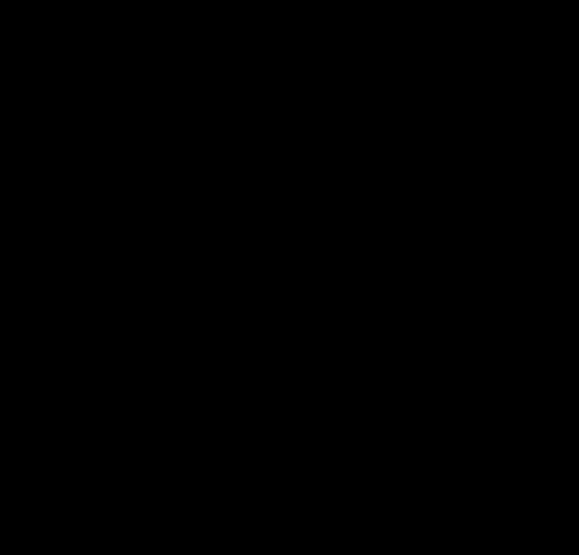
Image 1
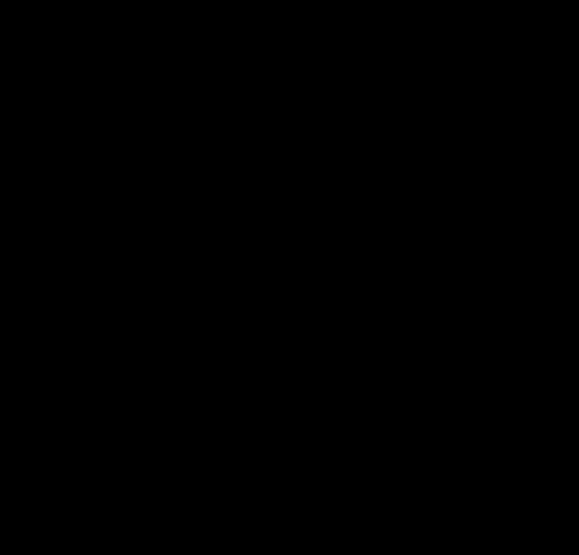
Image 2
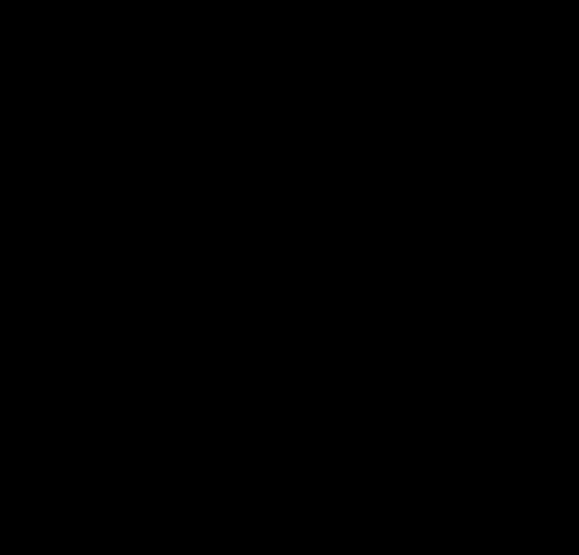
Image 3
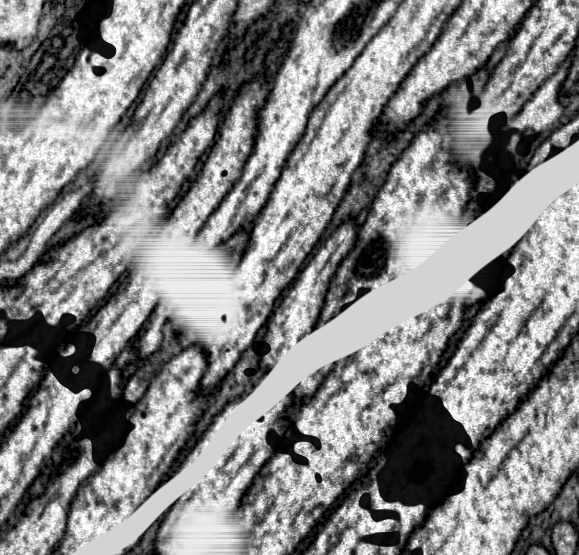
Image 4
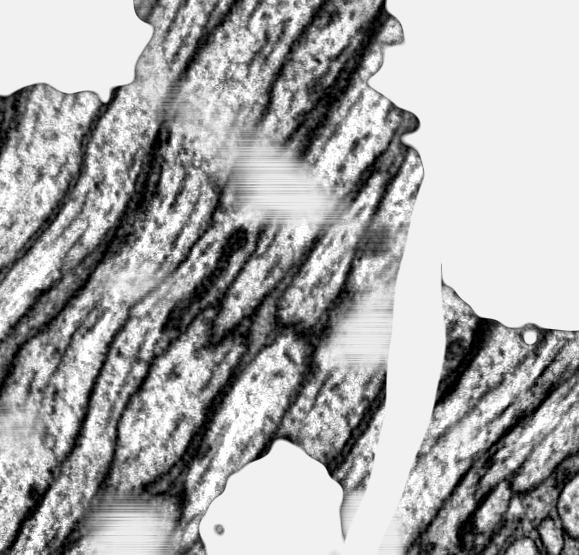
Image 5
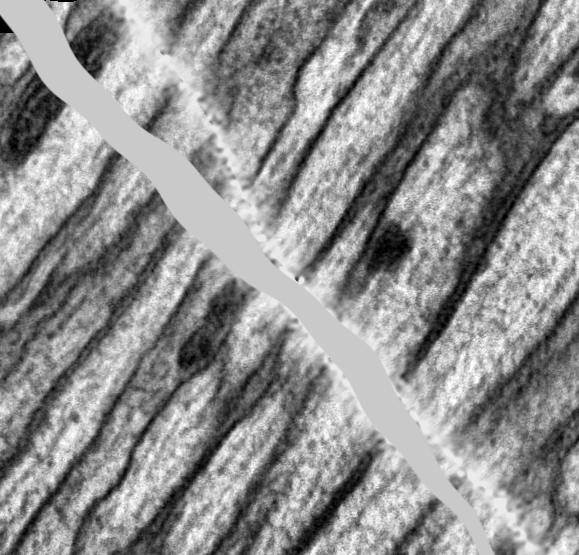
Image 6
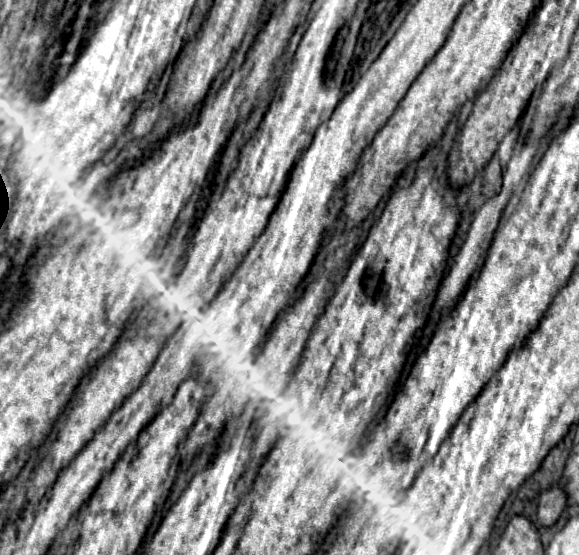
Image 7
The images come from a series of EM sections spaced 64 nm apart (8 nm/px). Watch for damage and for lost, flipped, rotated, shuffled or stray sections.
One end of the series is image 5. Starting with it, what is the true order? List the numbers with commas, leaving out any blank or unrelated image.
5, 6, 4, 7

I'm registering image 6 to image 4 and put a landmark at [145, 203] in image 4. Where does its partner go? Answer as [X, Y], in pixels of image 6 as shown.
[146, 238]

